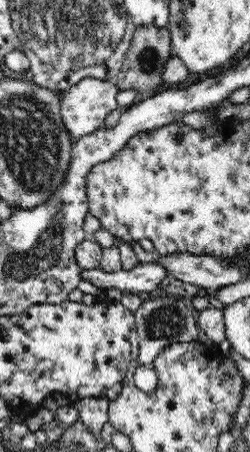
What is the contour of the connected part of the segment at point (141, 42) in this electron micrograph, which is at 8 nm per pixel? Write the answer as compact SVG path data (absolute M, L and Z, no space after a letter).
M146 25L136 27L133 33L132 45L125 54L122 68L115 79L119 90L134 88L139 91L140 97L153 94L163 82L162 73L168 57L172 55L171 48L171 34L168 26Z

